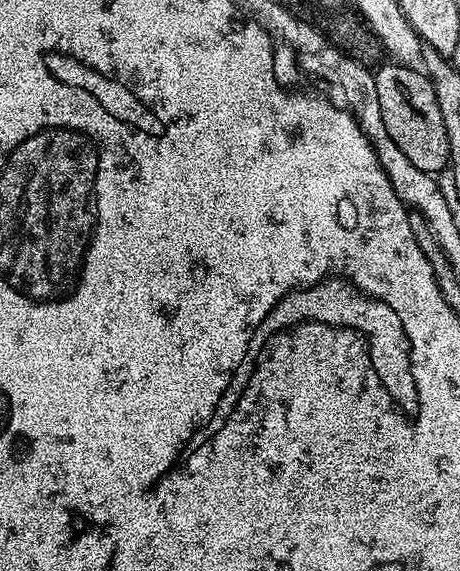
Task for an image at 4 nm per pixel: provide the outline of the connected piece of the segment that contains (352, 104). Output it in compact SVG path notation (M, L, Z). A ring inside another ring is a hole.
M319 30L314 35L306 35L306 51L302 51L298 43L290 43L290 39L282 39L282 35L270 36L270 41L273 45L273 75L279 84L293 87L299 83L302 75L308 73L318 77L334 89L335 95L332 97L337 107L358 120L358 126L373 145L381 168L398 167L398 163L402 163L404 153L389 137L380 117L380 101L377 100L375 77L370 69L367 70L338 48L326 44L325 36ZM338 75L342 75L342 79L338 79Z

